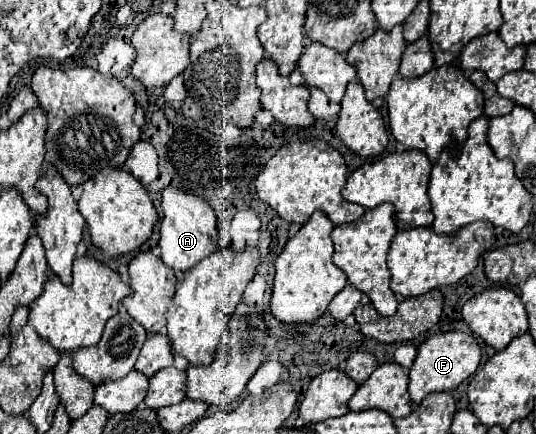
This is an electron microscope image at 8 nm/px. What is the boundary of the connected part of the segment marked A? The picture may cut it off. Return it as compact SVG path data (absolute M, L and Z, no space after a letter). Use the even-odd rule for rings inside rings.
M165 187L161 191L161 209L163 209L163 221L161 221L161 259L175 271L187 271L189 267L197 265L203 257L217 251L217 215L209 201L205 201L201 195L195 195L191 191L181 191L179 187Z

